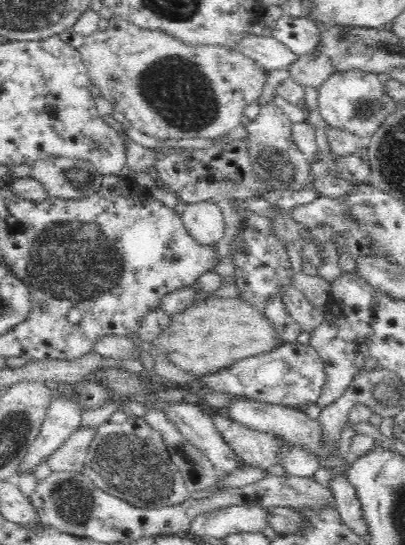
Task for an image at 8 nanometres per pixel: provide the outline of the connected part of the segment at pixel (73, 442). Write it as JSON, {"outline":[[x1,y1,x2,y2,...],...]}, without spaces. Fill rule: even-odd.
{"outline":[[82,426,72,433,65,443,54,451,47,459,47,465,52,472,81,472,83,471,86,449,93,437,94,429]]}

